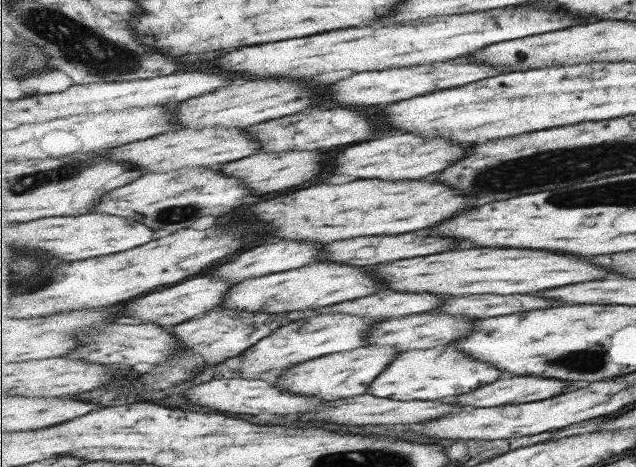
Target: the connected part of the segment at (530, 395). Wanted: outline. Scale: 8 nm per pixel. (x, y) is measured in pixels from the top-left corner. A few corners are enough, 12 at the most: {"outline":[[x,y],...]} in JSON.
{"outline":[[501,378],[453,403],[495,407],[543,401],[571,381]]}

